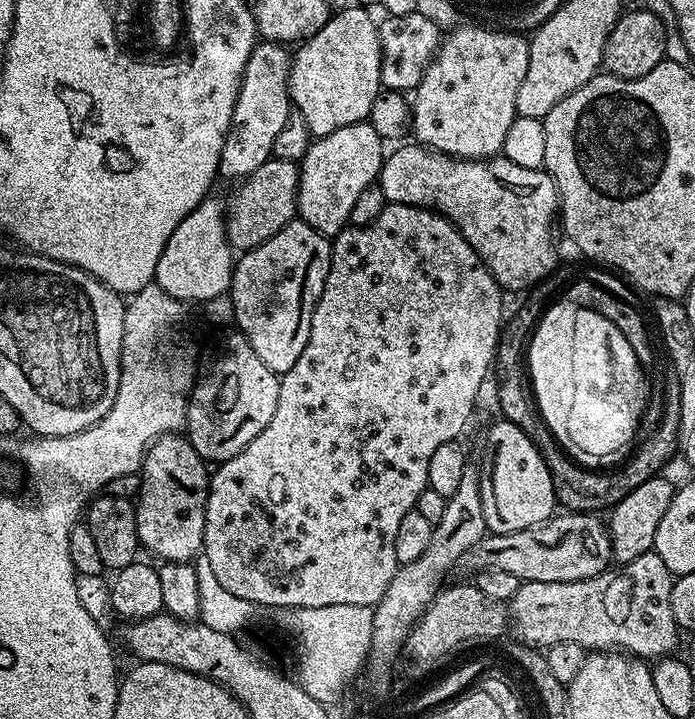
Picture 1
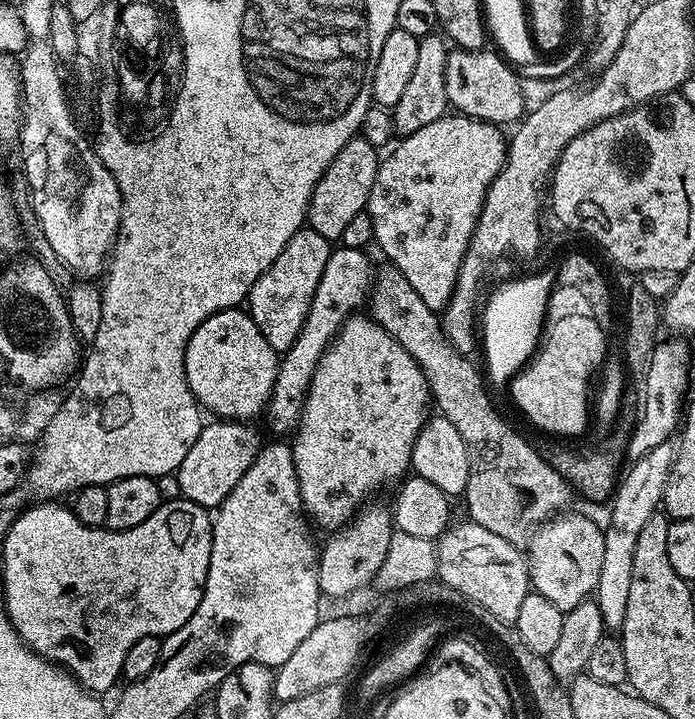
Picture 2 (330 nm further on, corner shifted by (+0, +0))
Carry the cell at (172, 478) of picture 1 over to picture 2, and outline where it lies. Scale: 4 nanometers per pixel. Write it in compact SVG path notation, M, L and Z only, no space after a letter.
M185 498L178 500L165 499L160 507L142 522L142 526L134 526L125 532L113 532L111 528L91 528L86 526L73 514L71 507L60 502L36 502L25 507L20 517L10 526L10 530L2 537L4 544L4 600L2 607L8 611L10 622L14 630L21 636L25 644L32 651L37 652L43 660L48 660L64 669L93 694L105 694L119 681L122 676L122 668L118 663L118 657L130 654L130 646L138 642L138 638L150 638L151 636L165 637L174 630L186 626L190 622L190 614L198 610L198 602L202 602L202 594L206 586L206 574L210 566L210 550L212 549L212 522L213 517L209 509L196 505L195 502Z

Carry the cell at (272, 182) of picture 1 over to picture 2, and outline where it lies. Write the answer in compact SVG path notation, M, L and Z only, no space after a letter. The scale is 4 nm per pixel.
M363 134L353 136L346 146L330 162L326 174L314 186L314 194L310 198L308 207L307 227L313 228L322 238L329 242L339 241L342 230L346 230L347 224L368 207L370 190L374 190L374 178L380 169L381 153L370 142L366 142Z

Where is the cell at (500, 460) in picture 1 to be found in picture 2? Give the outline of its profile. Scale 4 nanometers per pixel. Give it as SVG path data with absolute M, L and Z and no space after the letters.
M565 511L545 520L532 533L526 544L526 559L531 587L542 598L550 598L554 606L564 613L574 610L589 599L598 586L598 574L602 574L602 550L604 530L588 516L580 512Z

